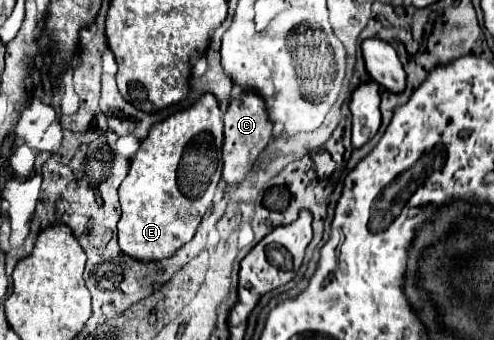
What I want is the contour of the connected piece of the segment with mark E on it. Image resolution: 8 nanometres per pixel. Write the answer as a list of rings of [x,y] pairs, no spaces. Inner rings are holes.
[[[201,93],[187,109],[155,123],[131,163],[129,175],[119,187],[121,221],[117,225],[119,245],[125,253],[139,261],[159,261],[173,255],[181,245],[193,239],[197,225],[213,203],[215,187],[221,179],[221,147],[223,147],[223,111],[213,93]]]

